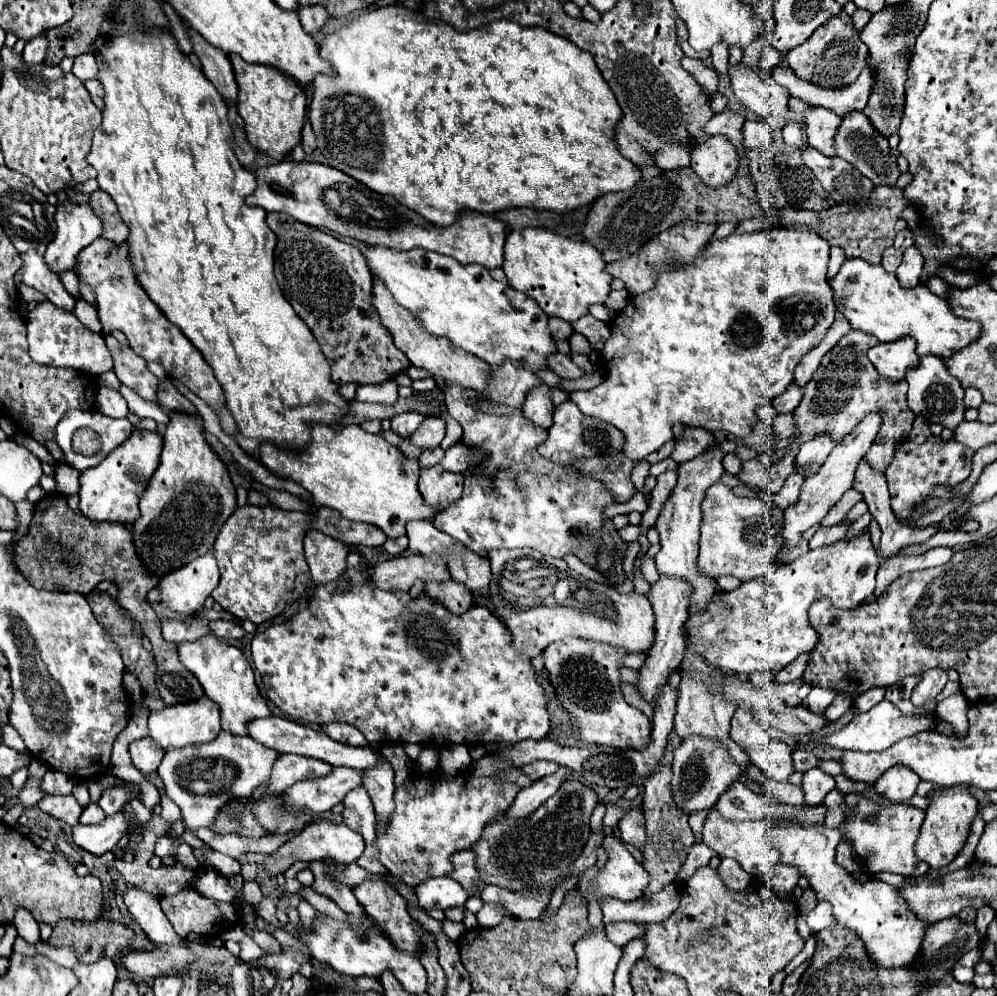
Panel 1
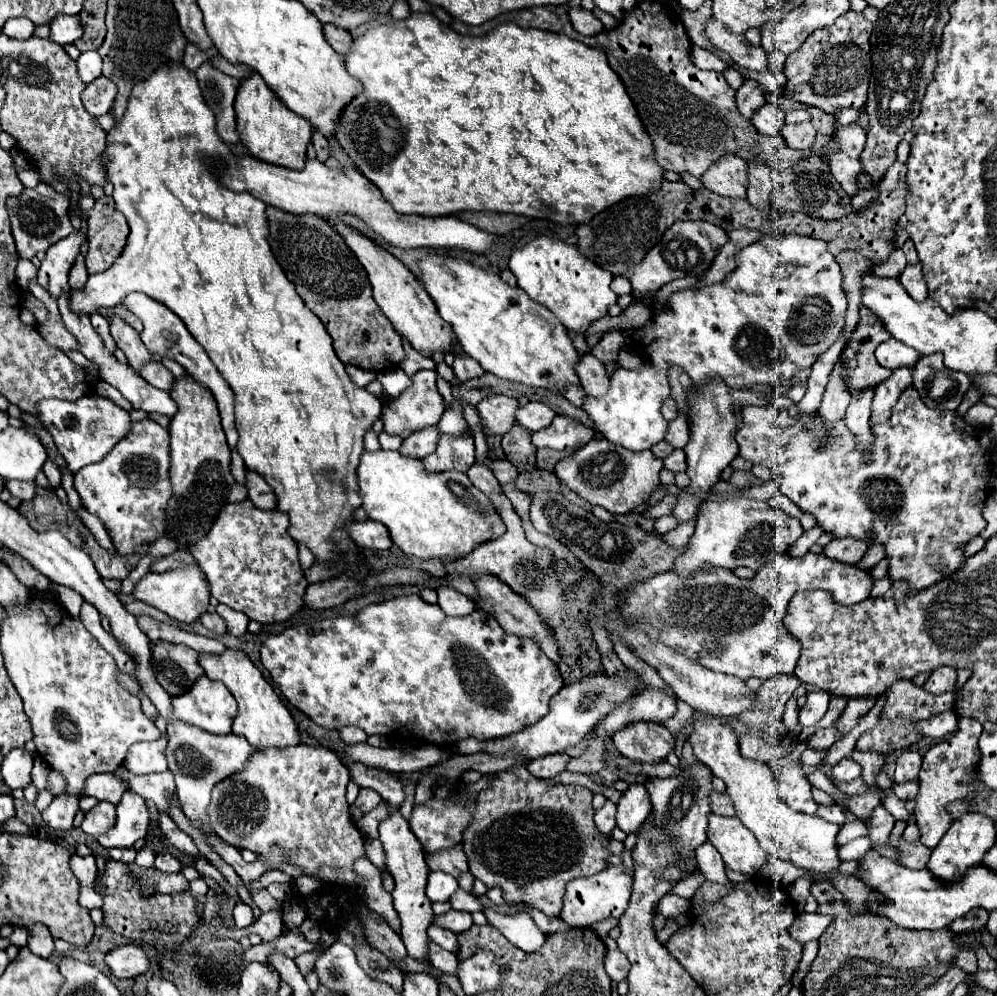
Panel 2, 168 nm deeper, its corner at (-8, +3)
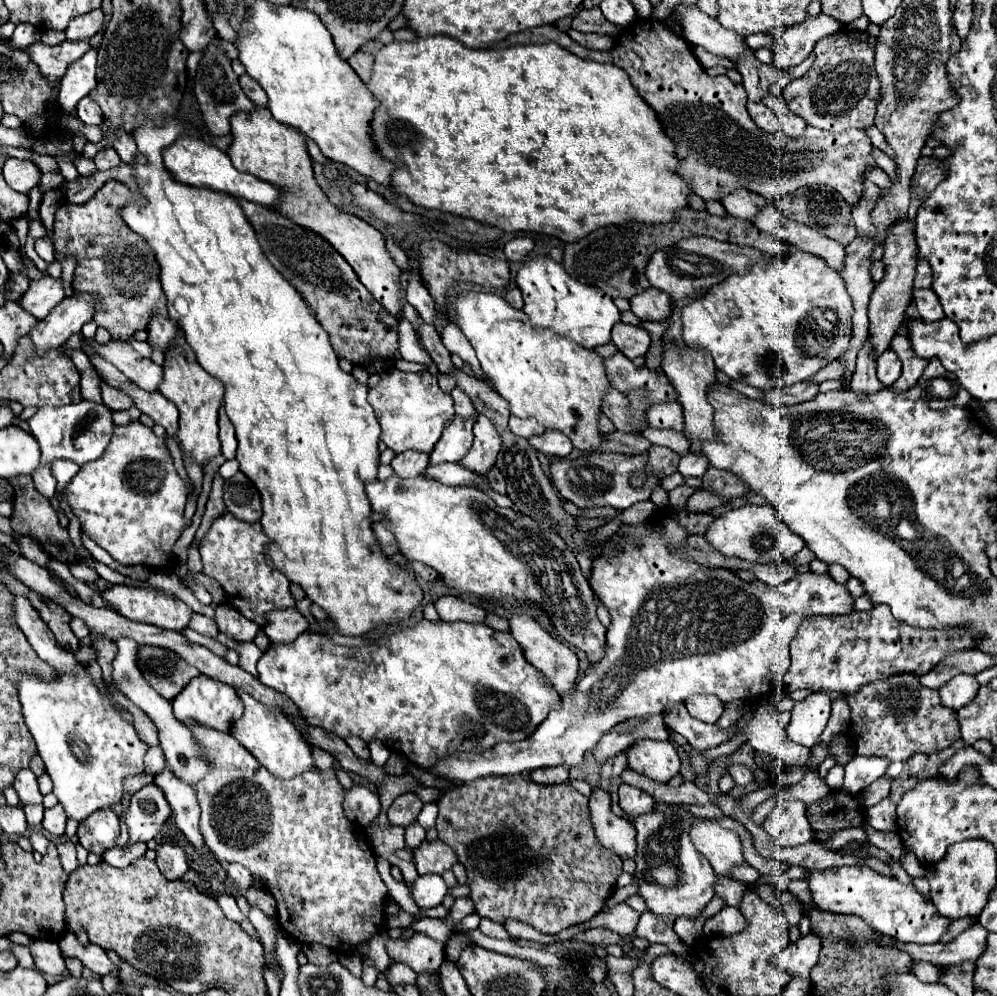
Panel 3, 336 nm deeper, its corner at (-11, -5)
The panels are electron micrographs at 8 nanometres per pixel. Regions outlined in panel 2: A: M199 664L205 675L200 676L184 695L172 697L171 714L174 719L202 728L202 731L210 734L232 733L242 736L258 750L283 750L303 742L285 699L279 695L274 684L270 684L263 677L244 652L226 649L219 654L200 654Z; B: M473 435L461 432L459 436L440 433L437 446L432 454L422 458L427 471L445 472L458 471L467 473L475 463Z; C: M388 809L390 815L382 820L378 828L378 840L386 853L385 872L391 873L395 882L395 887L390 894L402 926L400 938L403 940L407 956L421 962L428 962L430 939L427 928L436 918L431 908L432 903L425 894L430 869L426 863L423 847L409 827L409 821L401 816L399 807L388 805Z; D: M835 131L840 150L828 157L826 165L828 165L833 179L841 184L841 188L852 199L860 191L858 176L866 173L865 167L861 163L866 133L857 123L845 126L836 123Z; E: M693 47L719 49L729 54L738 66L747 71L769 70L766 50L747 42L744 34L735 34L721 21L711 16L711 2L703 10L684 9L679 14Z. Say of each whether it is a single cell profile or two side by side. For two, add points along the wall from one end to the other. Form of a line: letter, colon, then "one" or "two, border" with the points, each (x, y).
A: two, border (205, 675), (220, 681), (237, 703), (236, 714), (231, 724), (232, 732)
B: one
C: one
D: one
E: two, border (708, 17), (703, 24), (703, 32), (714, 48)

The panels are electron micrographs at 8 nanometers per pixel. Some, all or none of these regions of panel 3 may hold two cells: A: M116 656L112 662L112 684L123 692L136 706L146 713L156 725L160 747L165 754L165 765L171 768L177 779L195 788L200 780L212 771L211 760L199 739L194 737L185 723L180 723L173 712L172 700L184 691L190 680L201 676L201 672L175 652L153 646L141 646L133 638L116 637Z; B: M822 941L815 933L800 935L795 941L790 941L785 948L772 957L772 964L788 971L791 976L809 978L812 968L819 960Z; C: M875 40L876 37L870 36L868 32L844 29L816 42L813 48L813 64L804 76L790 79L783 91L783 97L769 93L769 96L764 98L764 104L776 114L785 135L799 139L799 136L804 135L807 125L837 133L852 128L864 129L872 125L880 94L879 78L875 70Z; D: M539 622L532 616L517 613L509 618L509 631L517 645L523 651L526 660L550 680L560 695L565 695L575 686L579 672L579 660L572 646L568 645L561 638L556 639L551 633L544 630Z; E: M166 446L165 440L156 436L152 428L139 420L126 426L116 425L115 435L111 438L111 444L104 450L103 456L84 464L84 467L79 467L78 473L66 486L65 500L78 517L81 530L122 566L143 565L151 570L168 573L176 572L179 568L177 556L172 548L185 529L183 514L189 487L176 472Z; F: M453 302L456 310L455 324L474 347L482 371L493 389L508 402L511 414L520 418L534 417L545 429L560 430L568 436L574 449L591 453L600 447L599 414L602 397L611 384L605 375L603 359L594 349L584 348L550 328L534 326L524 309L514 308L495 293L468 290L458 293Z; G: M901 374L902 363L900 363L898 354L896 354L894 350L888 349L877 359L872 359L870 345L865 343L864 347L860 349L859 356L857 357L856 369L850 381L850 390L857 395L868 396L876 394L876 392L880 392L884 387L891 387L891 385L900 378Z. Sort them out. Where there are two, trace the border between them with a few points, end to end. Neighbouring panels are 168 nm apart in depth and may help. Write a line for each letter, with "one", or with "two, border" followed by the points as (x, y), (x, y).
A: two, border (141, 646), (137, 656), (137, 664), (143, 677), (162, 696), (171, 701)
B: one
C: two, border (783, 97), (784, 103), (799, 115), (806, 125)
D: one
E: one
F: one
G: two, border (875, 359), (875, 374), (884, 386)

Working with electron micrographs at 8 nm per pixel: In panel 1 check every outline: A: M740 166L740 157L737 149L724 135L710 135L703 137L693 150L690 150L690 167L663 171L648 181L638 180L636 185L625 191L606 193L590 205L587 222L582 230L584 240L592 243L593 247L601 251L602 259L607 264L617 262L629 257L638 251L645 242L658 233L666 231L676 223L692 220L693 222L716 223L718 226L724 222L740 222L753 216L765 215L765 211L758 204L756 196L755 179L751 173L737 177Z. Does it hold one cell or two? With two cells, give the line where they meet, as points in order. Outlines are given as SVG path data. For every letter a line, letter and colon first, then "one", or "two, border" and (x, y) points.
A: two, border (690, 166), (703, 181), (711, 186), (725, 184), (735, 176)

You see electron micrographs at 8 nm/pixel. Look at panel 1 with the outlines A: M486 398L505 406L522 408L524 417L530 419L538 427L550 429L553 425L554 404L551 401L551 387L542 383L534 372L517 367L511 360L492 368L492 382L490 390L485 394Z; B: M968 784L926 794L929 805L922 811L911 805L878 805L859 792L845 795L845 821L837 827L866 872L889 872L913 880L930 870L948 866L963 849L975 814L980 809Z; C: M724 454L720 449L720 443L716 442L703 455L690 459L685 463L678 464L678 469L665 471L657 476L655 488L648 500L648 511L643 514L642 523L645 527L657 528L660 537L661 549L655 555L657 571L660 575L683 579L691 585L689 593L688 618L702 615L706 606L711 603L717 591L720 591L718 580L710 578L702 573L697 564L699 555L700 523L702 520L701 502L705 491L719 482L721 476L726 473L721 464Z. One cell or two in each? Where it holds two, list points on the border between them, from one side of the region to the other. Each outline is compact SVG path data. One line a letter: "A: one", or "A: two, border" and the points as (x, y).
A: two, border (542, 383), (535, 385), (524, 396), (522, 407)
B: two, border (924, 811), (913, 850), (915, 855), (924, 860), (931, 869)
C: two, border (678, 469), (676, 484), (664, 502), (654, 523), (655, 526)

